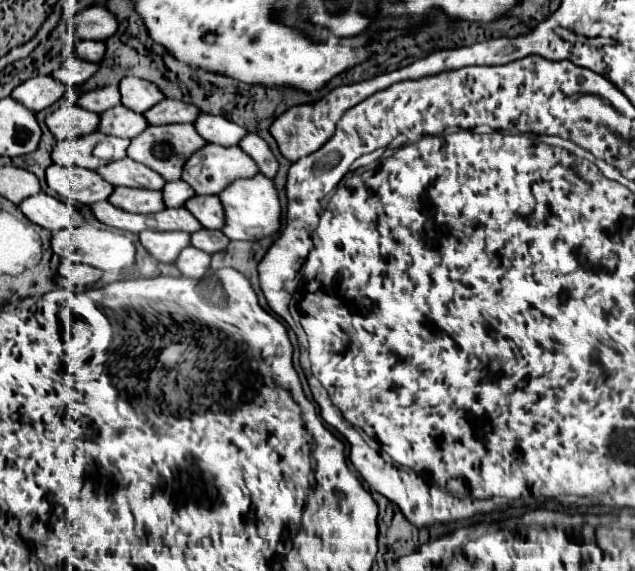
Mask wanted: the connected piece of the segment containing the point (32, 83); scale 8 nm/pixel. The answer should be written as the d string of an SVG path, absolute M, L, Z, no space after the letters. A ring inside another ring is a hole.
M36 76L36 78L26 80L18 88L14 88L12 98L22 102L24 106L28 106L34 112L40 112L40 110L52 106L54 102L58 102L66 90L68 90L68 86L64 86L54 76Z

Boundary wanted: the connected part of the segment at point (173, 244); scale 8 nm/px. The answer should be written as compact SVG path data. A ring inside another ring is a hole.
M144 230L144 232L140 232L140 242L156 260L172 264L172 262L176 262L180 250L190 246L190 234Z

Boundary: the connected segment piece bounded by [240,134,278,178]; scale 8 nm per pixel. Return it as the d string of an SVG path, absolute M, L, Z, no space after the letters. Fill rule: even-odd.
M246 134L240 142L240 148L258 164L260 172L268 178L274 178L278 172L278 160L274 158L270 146L258 134Z

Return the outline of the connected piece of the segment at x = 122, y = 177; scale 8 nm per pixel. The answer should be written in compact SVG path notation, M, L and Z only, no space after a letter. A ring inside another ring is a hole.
M122 158L116 162L110 162L108 166L102 166L96 170L104 180L108 180L112 186L130 186L130 188L150 188L150 190L162 190L166 180L160 178L154 170L148 170L148 166L138 164L132 158Z

